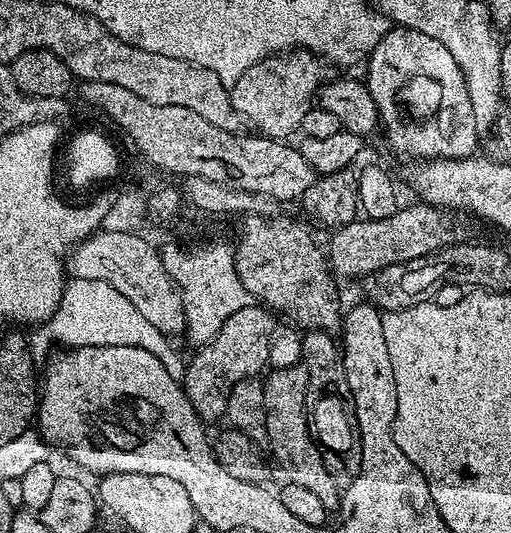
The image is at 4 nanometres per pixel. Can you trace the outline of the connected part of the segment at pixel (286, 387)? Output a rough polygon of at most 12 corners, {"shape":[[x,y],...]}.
{"shape":[[304,367],[264,379],[266,445],[327,512],[342,487],[303,428]]}

